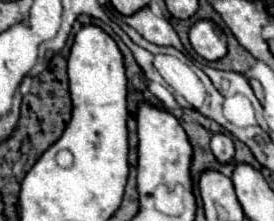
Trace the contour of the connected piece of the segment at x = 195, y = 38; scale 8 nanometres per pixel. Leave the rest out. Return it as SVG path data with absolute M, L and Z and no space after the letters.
M199 20L189 30L189 40L193 50L209 62L221 60L227 54L227 38L211 20Z

